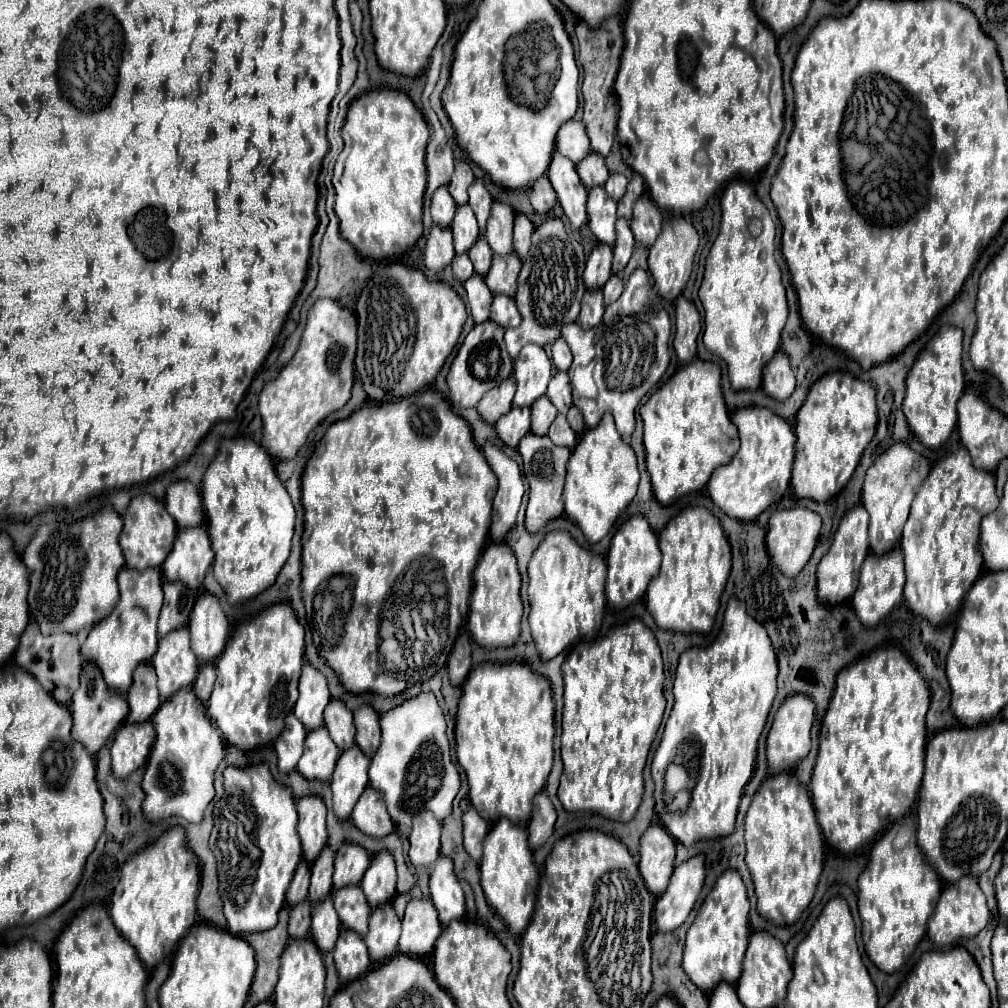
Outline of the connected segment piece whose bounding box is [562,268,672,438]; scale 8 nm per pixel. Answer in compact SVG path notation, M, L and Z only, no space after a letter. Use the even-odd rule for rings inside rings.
M636 268L632 272L622 296L606 308L604 320L598 328L592 328L588 332L588 330L582 330L578 322L572 322L564 326L562 334L574 354L570 374L580 364L588 364L590 360L598 362L594 368L598 398L586 400L576 396L574 392L574 406L578 406L584 412L586 426L592 428L596 422L602 420L604 412L610 410L618 432L624 438L630 438L636 426L636 408L640 400L664 376L670 364L670 350L668 350L668 340L672 334L670 316L664 310L662 298L652 286L648 272L642 268Z

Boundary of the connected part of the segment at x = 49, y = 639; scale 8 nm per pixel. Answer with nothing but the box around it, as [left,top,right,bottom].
[14,622,80,706]

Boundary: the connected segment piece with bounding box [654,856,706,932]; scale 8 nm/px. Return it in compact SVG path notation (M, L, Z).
M694 856L674 868L668 890L656 900L654 906L654 920L660 932L672 932L684 924L702 892L704 876L702 856Z

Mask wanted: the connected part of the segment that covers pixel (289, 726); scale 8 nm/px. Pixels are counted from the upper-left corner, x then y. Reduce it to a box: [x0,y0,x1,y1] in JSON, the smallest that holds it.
[274,714,306,774]

